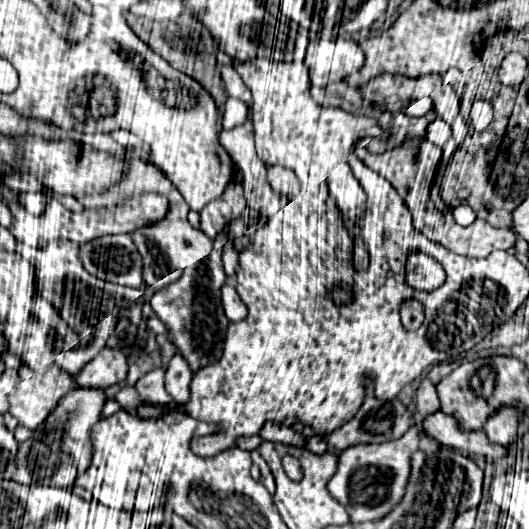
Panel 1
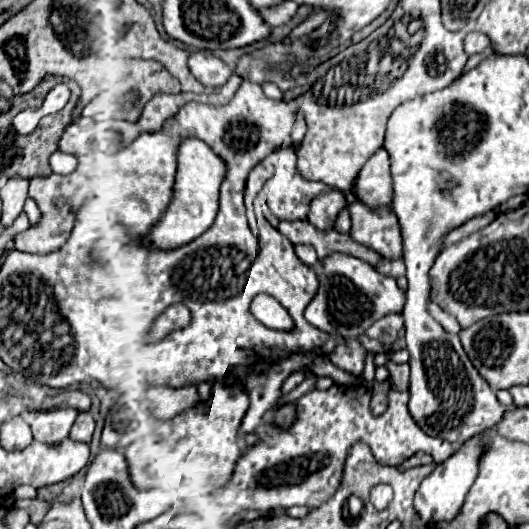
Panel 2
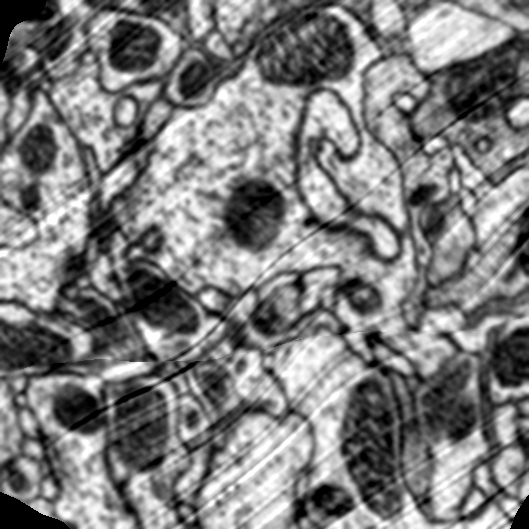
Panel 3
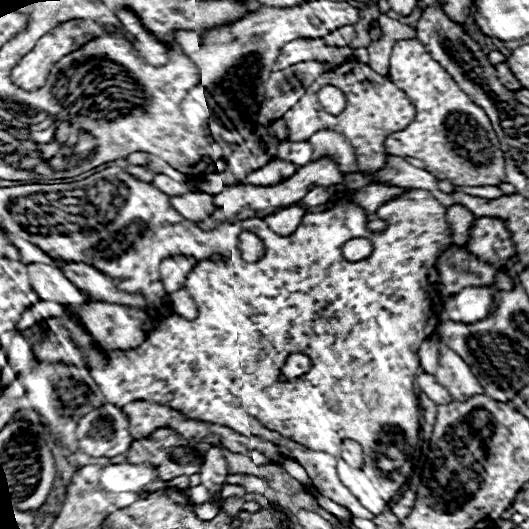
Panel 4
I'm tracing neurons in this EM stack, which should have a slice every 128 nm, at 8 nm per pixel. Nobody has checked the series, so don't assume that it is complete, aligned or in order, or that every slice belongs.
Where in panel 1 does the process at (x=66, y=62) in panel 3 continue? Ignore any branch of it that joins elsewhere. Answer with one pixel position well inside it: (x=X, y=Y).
(x=445, y=485)

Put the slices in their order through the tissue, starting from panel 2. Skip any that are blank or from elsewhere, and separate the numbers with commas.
2, 3, 1, 4

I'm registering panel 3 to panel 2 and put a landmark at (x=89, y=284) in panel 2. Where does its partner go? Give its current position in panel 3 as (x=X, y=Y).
(x=322, y=120)

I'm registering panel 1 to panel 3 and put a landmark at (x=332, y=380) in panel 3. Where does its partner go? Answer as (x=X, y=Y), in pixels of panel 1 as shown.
(x=203, y=143)

